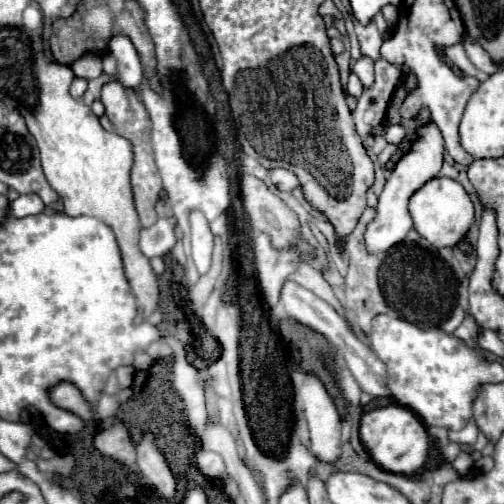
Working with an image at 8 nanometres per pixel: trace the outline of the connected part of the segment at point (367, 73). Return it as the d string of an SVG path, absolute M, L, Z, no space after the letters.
M362 57L354 63L352 71L358 75L358 79L362 81L362 85L372 85L372 77L374 77L374 61L368 57Z

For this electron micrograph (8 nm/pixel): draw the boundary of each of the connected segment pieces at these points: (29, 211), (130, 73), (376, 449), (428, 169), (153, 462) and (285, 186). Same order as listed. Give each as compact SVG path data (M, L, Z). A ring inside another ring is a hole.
M20 195L16 201L10 203L10 213L16 217L38 215L44 211L44 203L36 195Z
M124 35L112 37L112 41L110 41L110 53L118 61L116 79L124 87L136 89L136 93L140 93L140 81L144 79L144 69L142 69L142 63L138 59L138 53L136 53L132 41L128 37L124 37Z
M388 405L364 413L360 421L360 441L368 451L370 459L382 471L390 471L396 475L418 473L424 467L430 451L430 437L426 433L426 427L410 409L404 409L400 405Z
M432 121L424 123L416 131L416 139L412 141L412 147L402 159L396 163L392 175L386 181L386 187L378 199L378 209L376 209L376 219L368 225L366 229L366 247L370 253L384 253L396 243L402 243L412 229L412 215L408 211L408 201L416 189L426 185L430 179L438 177L440 167L442 167L442 155L444 155L444 139L440 137L440 129L432 125Z
M144 435L144 439L136 445L136 455L138 455L136 463L138 463L140 471L144 473L144 477L148 479L148 483L154 487L154 491L164 499L174 497L176 479L174 479L168 463L164 461L164 455L154 445L152 435Z
M272 169L272 183L280 189L280 191L292 191L298 187L298 179L292 171L288 169Z

